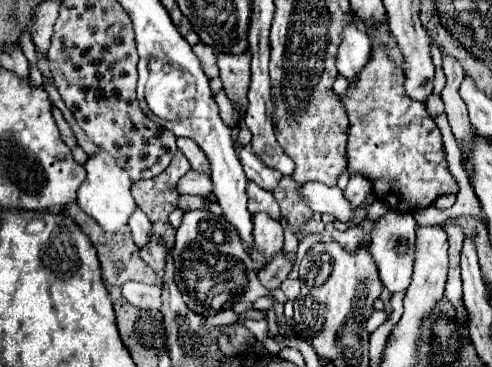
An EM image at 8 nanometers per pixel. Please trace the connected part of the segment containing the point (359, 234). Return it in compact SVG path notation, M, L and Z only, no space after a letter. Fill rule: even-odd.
M329 223L325 226L322 235L323 240L329 241L332 237L334 241L349 252L355 251L358 246L370 243L371 240L371 233L361 225L350 228L345 232L339 232L334 228L333 223Z

